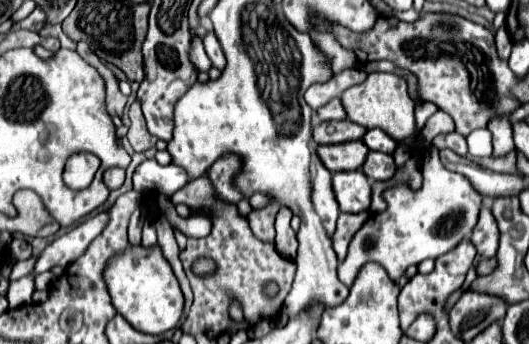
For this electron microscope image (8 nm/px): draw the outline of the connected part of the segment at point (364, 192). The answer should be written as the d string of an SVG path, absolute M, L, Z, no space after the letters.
M361 170L335 172L331 178L335 200L341 212L363 212L371 204L371 186Z

